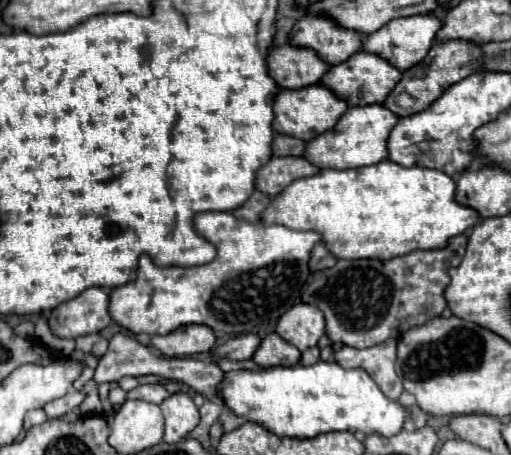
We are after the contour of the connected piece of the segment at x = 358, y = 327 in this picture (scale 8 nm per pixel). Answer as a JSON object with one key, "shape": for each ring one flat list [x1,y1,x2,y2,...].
{"shape":[[460,234,448,240,446,248,440,250,414,250,410,254,390,260,338,260,336,266,316,272,302,290,302,302,318,306,326,316,326,336,332,342,342,342,352,348,370,348,382,344,388,338,402,336,408,328,420,326,430,318,436,318,446,308,444,290,450,282,448,268,458,266,464,258,466,236]]}

